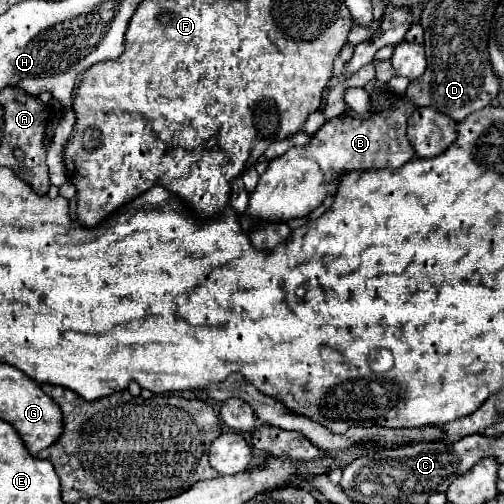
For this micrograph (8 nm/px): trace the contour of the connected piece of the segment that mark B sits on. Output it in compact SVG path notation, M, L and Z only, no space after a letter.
M398 102L394 108L374 114L372 118L350 118L338 116L328 120L304 148L290 148L280 158L268 164L268 170L260 176L256 190L250 194L248 210L244 214L246 220L292 220L292 218L306 218L312 210L316 210L326 196L332 196L338 188L338 180L342 174L354 170L370 170L370 168L396 168L404 166L412 160L414 150L406 138L406 120L414 112L414 106L408 102Z

